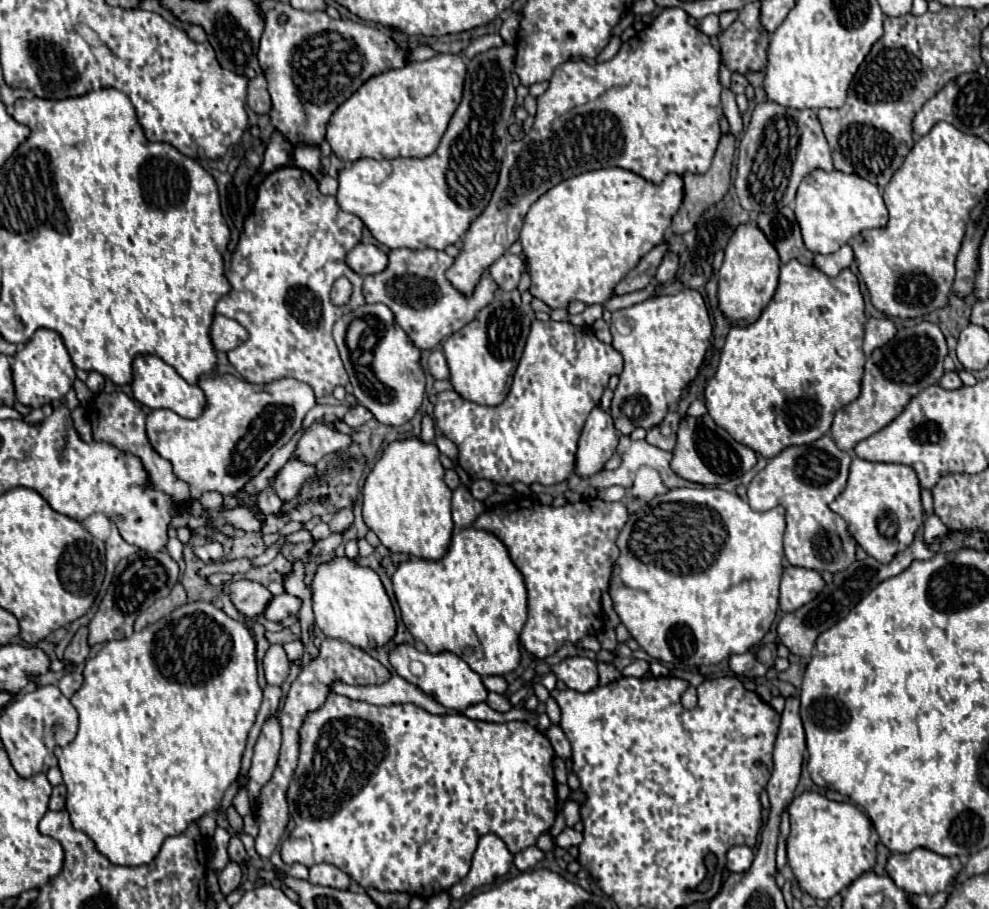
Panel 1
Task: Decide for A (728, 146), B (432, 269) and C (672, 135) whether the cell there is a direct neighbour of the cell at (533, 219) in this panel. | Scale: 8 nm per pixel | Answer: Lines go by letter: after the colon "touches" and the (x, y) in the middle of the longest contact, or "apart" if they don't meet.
A: touches (681, 203)
B: apart
C: touches (589, 171)

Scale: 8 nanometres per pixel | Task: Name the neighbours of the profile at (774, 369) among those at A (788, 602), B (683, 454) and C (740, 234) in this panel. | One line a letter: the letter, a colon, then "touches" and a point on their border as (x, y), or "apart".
A: apart
B: touches (730, 435)
C: touches (766, 304)

